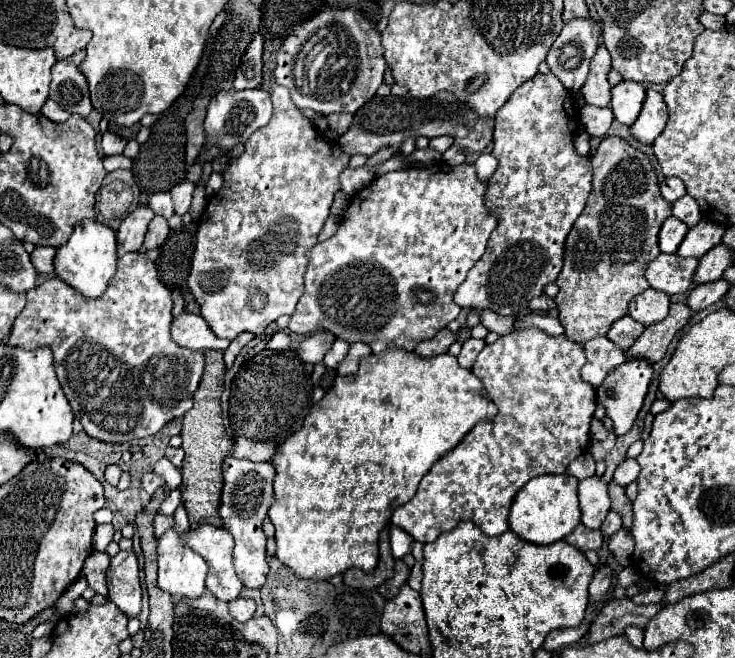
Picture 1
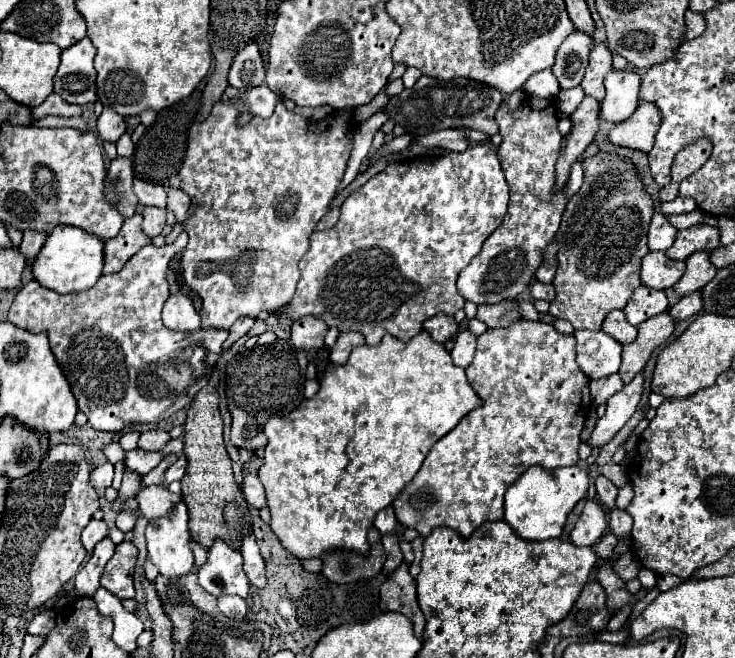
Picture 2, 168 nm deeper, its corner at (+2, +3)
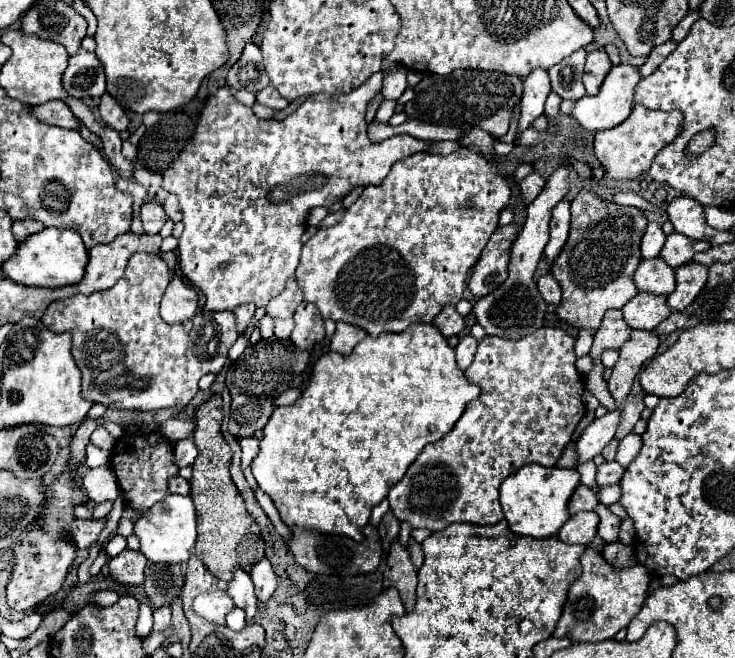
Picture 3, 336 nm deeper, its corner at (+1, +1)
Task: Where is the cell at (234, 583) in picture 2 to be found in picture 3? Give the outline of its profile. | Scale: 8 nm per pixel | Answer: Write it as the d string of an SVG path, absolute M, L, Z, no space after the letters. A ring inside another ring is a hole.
M237 568L233 572L233 580L229 582L227 594L233 598L235 606L245 610L247 622L251 622L255 612L257 612L257 598L253 594L253 582L251 582L251 578L249 578L249 574L245 570Z

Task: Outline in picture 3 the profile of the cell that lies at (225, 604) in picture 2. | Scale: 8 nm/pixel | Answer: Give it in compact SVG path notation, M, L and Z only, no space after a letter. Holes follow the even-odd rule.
M211 588L209 592L199 594L193 602L195 612L213 624L225 624L225 616L233 606L235 604L231 602L229 594L219 588Z

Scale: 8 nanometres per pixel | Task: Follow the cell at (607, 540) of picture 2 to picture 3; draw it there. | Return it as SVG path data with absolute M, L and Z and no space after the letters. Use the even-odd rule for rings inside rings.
M597 504L593 512L599 516L597 534L599 534L605 542L615 542L615 540L617 540L617 534L619 534L619 524L621 524L621 520L619 520L605 504Z

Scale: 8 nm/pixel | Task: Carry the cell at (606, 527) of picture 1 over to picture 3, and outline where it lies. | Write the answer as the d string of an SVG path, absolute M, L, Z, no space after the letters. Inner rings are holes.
M603 462L601 466L597 466L597 486L609 486L609 484L617 484L623 476L625 468L621 464L613 462Z

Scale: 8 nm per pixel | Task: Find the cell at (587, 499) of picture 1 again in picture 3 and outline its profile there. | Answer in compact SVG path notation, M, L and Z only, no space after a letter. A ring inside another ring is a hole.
M579 512L573 514L567 524L563 524L563 528L559 528L557 536L559 540L567 542L567 544L591 544L593 536L597 534L597 524L599 518L595 512Z

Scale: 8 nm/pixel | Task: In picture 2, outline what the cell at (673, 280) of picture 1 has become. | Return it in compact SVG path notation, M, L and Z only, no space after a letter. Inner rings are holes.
M648 252L642 260L640 280L654 290L666 290L674 286L684 274L684 262L668 258L664 252Z

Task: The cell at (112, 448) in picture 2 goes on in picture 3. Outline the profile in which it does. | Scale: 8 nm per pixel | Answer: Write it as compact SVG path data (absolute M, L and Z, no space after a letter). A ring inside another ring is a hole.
M97 426L97 430L91 434L91 442L101 450L111 450L115 446L115 438L103 426Z

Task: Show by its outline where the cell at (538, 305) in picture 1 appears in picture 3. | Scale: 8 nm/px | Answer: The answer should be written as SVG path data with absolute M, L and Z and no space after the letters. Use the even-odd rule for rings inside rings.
M545 274L537 280L537 286L539 286L539 292L541 296L545 298L547 304L559 304L561 302L561 288L557 284L557 280L551 276L551 274Z

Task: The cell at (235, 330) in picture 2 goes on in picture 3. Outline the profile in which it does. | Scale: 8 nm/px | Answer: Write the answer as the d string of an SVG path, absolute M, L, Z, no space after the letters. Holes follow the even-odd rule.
M243 304L243 306L235 308L235 316L237 316L237 330L239 330L239 332L245 330L245 326L249 324L249 320L253 318L255 310L257 310L255 304Z

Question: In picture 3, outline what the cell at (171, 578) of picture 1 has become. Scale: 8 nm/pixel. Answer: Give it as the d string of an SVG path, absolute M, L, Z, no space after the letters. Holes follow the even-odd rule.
M169 494L163 502L157 502L137 524L135 536L141 542L141 552L151 562L181 564L189 560L191 548L195 546L195 508L189 496Z

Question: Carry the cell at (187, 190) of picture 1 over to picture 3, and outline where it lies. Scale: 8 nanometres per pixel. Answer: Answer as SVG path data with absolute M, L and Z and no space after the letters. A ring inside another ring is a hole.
M175 194L167 196L167 200L165 200L165 212L167 212L169 220L173 220L173 222L181 220L181 206L179 206L179 200L177 200Z

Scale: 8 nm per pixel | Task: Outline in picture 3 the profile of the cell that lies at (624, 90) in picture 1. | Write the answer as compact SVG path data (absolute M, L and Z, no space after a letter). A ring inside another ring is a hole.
M629 64L613 66L613 70L607 74L607 78L601 84L601 90L595 96L583 96L573 106L569 116L591 132L599 132L599 130L619 126L621 122L625 122L625 118L629 118L629 114L633 110L633 90L639 84L639 80L641 80L641 74L639 74L637 68L633 68Z

